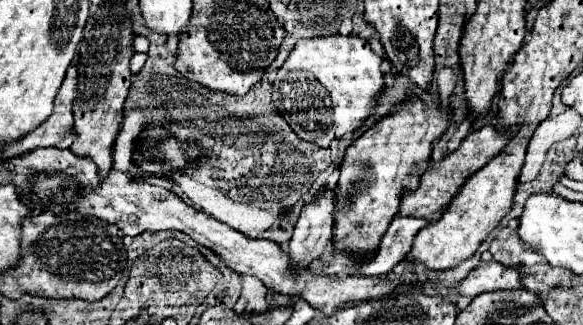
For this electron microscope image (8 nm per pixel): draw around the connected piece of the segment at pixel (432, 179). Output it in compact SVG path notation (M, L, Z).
M487 124L481 130L467 134L455 152L449 152L447 156L443 156L439 162L439 168L433 168L433 162L429 160L425 172L419 176L419 186L415 190L403 190L399 216L417 216L427 222L433 222L435 218L439 218L441 212L445 210L445 204L449 204L449 200L457 194L459 186L473 172L483 168L493 156L497 156L503 150L503 146L509 142L509 138L511 138L509 132L497 132L491 124Z

